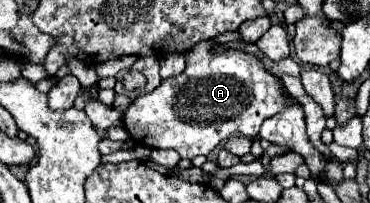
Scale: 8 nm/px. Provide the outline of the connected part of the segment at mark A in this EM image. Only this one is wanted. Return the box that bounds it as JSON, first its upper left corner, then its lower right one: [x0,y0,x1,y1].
[123,39,285,159]

